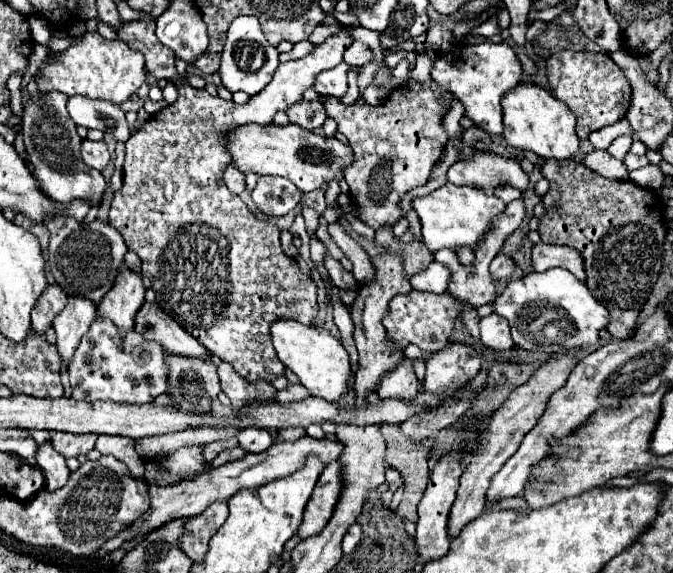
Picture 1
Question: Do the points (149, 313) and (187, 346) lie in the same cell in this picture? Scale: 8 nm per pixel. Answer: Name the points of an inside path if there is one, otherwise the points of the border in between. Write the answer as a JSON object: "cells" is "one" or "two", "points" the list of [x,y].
{"cells":"one","points":[[162,328],[180,346]]}

